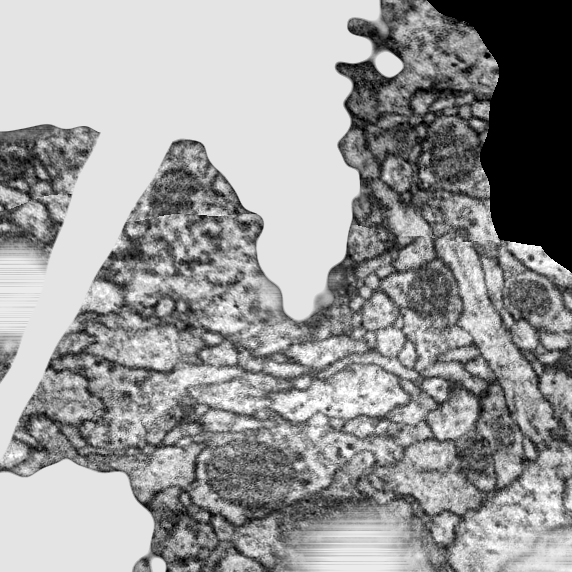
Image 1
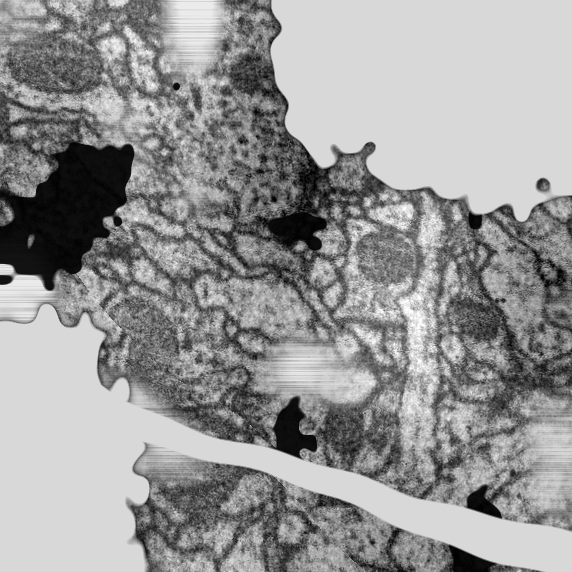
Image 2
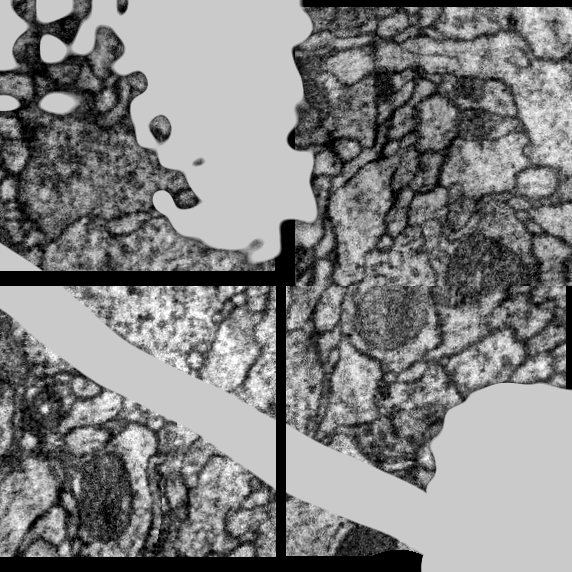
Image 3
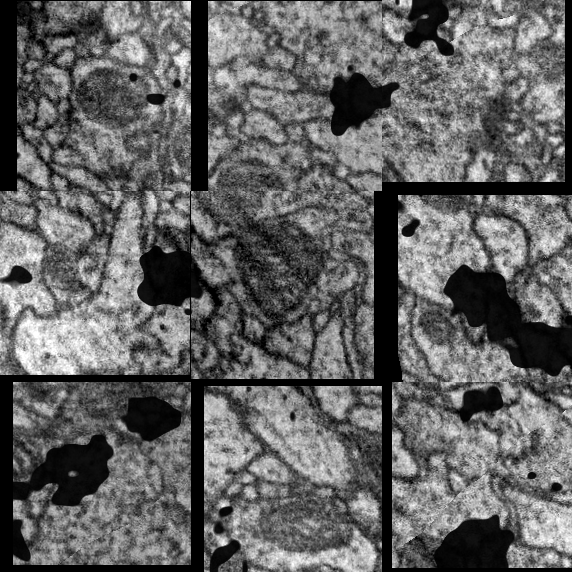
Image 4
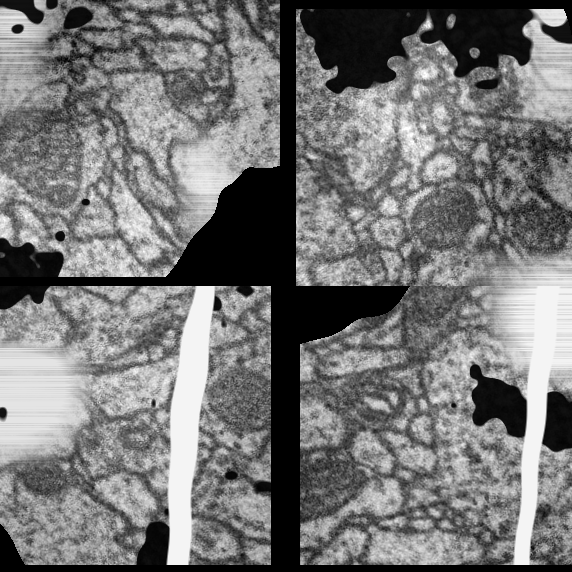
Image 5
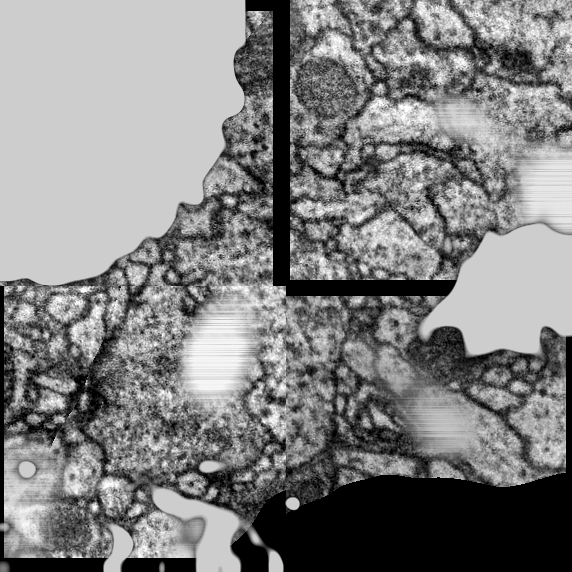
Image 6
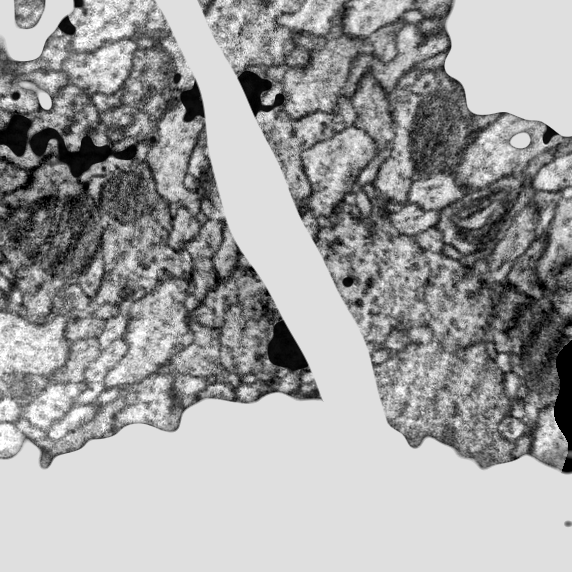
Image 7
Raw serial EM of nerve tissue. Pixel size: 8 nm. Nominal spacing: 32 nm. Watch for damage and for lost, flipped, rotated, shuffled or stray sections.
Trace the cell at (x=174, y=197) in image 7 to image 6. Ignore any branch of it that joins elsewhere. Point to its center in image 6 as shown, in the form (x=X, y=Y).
(x=408, y=119)

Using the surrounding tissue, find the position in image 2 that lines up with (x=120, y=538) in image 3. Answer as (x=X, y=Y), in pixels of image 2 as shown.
(x=14, y=76)

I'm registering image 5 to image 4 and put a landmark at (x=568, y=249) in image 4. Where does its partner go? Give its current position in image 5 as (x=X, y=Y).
(x=206, y=474)

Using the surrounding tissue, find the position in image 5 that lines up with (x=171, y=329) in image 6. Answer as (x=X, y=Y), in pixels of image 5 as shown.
(x=353, y=133)

